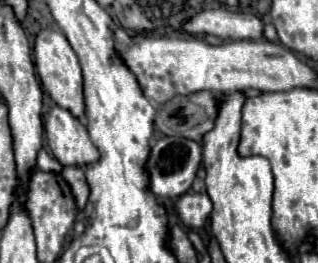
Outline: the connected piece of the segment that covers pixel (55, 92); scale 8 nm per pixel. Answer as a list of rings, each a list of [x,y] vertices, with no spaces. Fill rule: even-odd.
[[[41,30],[35,38],[35,66],[39,72],[39,78],[43,82],[43,88],[49,92],[53,102],[65,110],[69,110],[75,118],[81,118],[85,114],[85,98],[83,98],[83,78],[81,78],[81,68],[79,60],[67,42],[67,38],[59,30]]]

